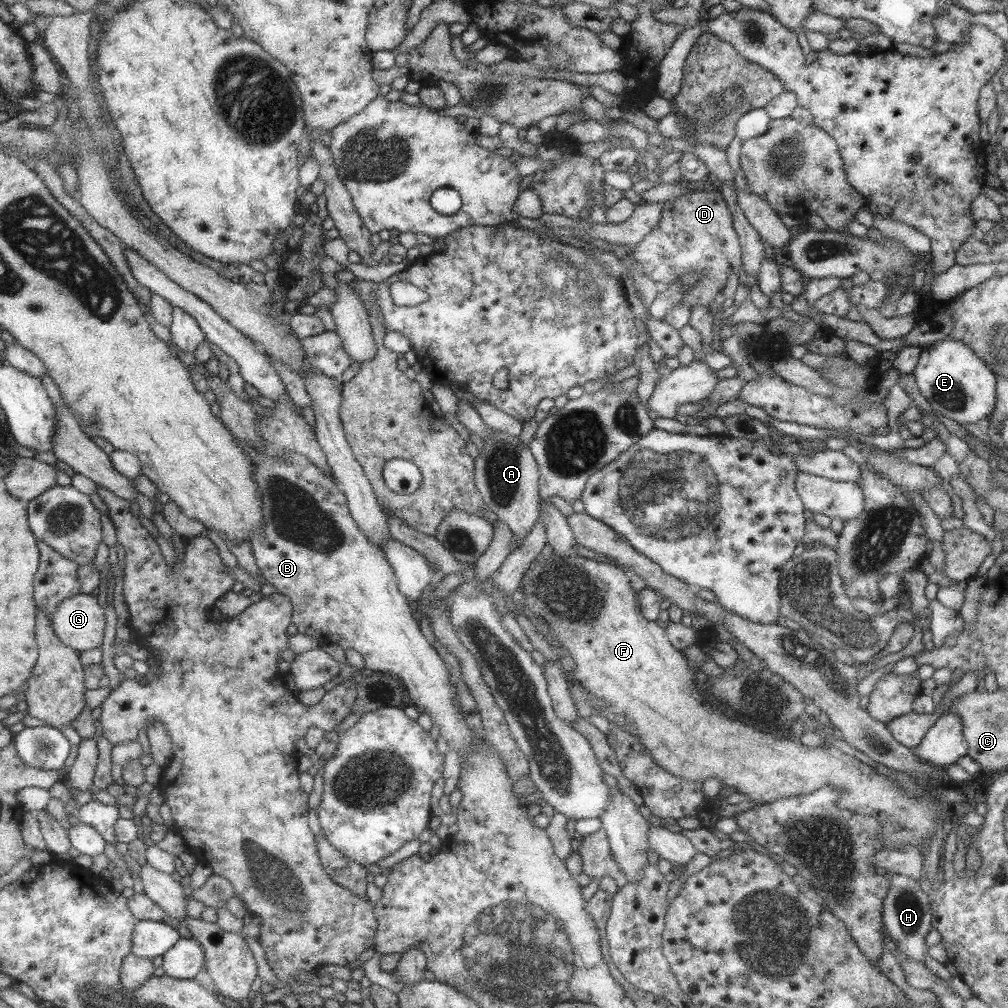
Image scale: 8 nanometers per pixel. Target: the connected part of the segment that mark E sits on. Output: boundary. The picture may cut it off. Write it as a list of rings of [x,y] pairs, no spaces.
[[[936,340],[920,349],[912,372],[915,384],[933,412],[958,424],[987,419],[996,404],[996,374],[972,348],[958,340]]]

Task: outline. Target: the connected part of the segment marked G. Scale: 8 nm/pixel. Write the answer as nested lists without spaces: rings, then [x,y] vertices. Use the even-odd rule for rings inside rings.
[[[85,593],[64,600],[54,617],[57,637],[77,652],[100,648],[105,638],[105,607]]]

